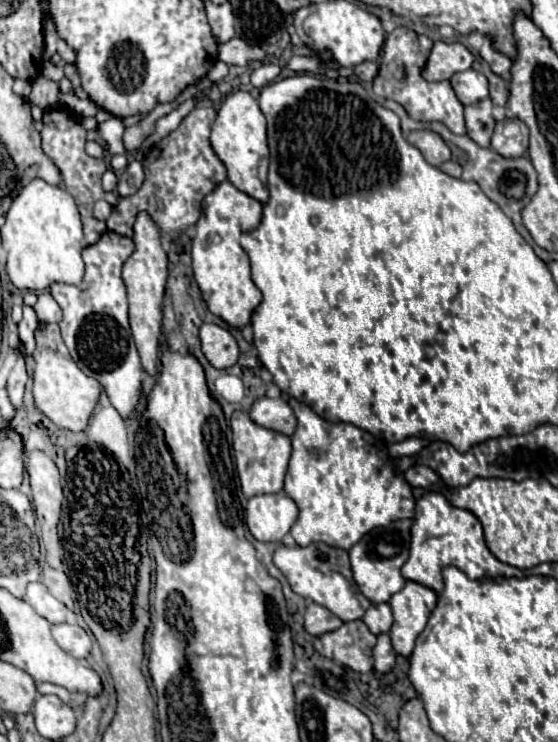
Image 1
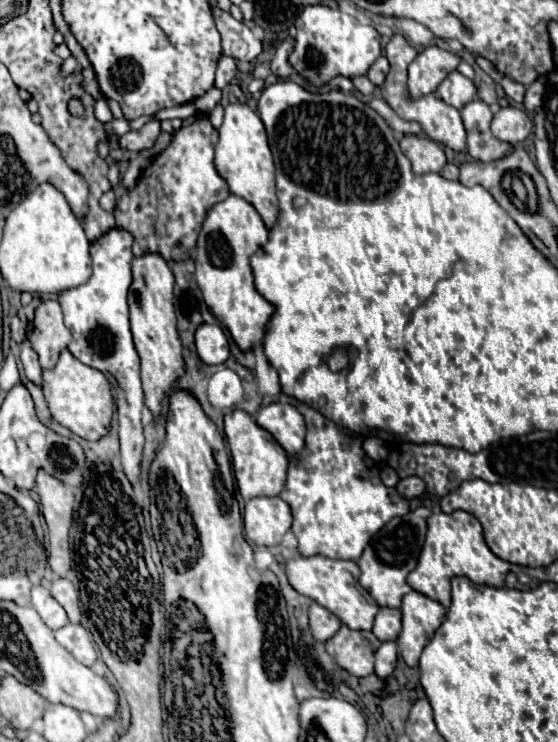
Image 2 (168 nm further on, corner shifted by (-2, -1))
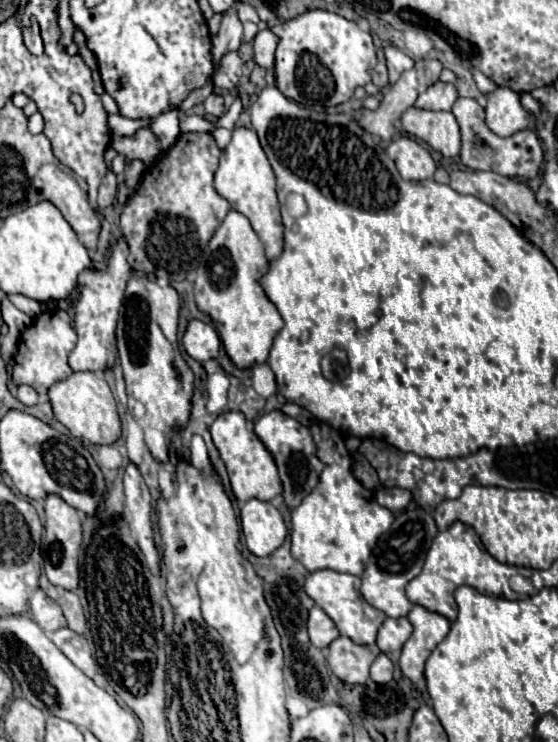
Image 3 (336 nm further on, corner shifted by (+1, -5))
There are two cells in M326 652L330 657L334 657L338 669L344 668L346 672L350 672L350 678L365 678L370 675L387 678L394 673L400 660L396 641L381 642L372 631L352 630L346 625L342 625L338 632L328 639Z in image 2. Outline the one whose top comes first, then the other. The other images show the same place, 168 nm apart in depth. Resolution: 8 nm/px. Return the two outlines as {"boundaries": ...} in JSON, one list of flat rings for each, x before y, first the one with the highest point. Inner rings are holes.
{"boundaries":[[[342,625,338,632,326,642,326,652,330,657,334,657,338,669,350,672,350,678,365,678,375,675,375,654,380,647,381,641,369,630,352,630,346,625]],[[384,641,375,654,375,676,387,678,394,673,398,660,400,660,399,649,396,641]]]}

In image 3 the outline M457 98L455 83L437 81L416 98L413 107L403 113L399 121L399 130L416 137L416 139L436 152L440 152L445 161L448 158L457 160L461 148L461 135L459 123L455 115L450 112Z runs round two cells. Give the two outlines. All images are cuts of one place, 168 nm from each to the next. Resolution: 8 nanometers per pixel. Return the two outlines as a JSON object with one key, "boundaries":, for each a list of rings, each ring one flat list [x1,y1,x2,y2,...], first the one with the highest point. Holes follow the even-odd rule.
{"boundaries":[[[437,81,416,98,413,107,422,110,451,111,457,98,455,83]],[[414,107,403,113,399,121,401,132,416,137,427,147,440,152,445,161,448,158,457,160,461,148,461,135,459,123,450,111,422,110]]]}

